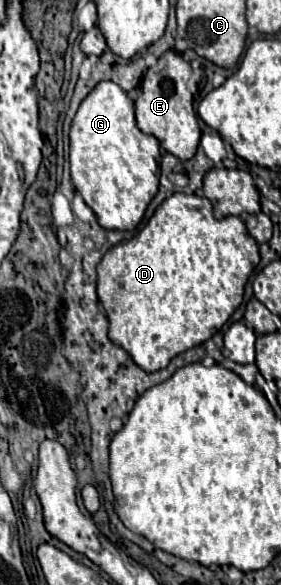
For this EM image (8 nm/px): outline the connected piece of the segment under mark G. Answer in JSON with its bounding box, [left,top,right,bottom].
[69,81,161,229]

